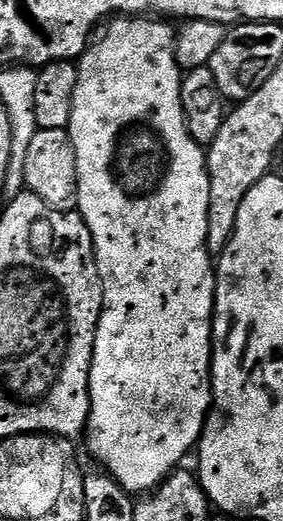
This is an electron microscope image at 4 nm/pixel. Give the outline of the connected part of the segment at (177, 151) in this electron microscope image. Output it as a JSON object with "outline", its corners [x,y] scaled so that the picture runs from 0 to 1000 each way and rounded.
{"outline":[[[413,35],[353,63],[353,69],[300,94],[272,123],[265,196],[237,248],[265,280],[272,305],[269,405],[283,407],[286,417],[300,420],[300,432],[322,441],[329,486],[343,497],[350,534],[364,549],[364,595],[336,641],[336,672],[314,720],[307,839],[314,837],[318,871],[357,889],[346,893],[367,904],[406,917],[406,925],[435,940],[459,948],[523,948],[629,904],[643,896],[640,881],[678,860],[686,866],[700,858],[724,806],[739,800],[739,785],[753,774],[753,580],[767,564],[767,526],[756,493],[742,491],[731,472],[731,395],[746,388],[746,349],[728,286],[675,265],[647,219],[647,140],[625,125],[611,94],[615,48],[569,35]]]}

